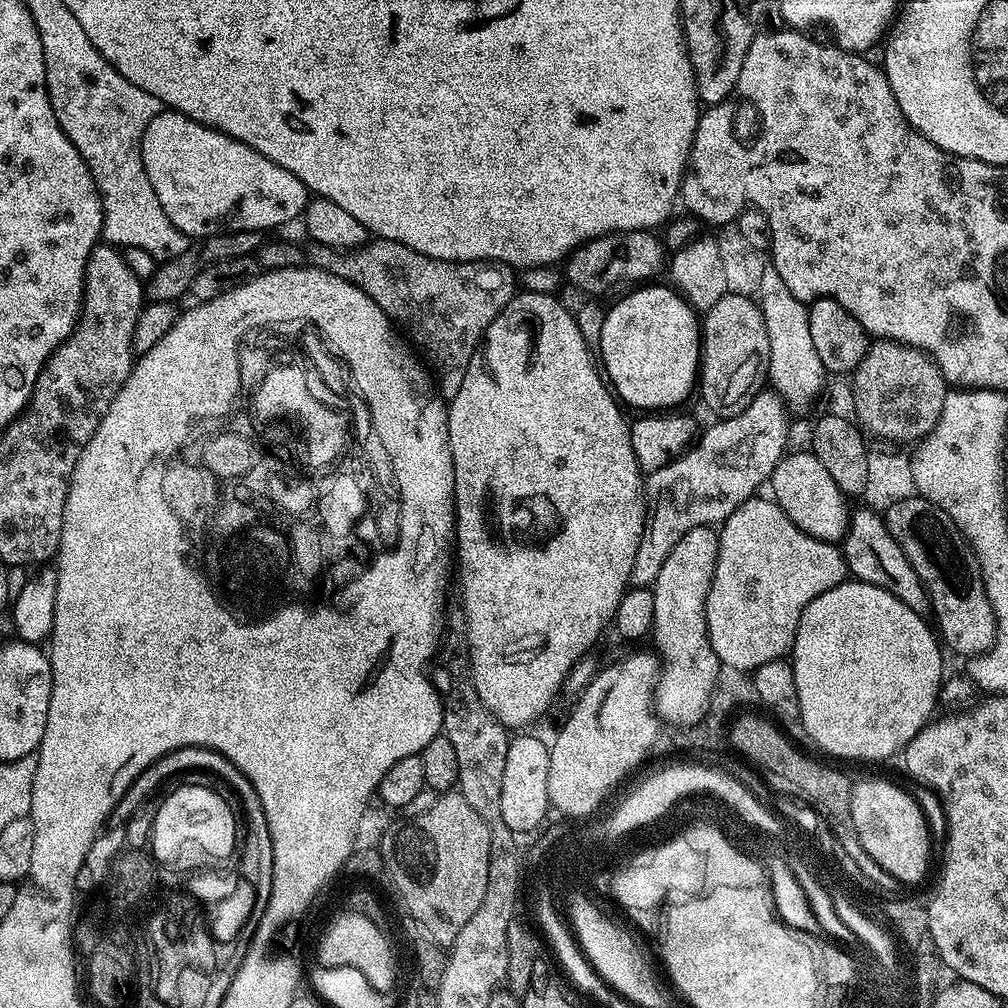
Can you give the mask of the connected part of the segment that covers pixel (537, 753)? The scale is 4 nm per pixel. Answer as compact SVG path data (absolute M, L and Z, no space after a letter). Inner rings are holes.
M516 734L509 739L506 750L506 770L502 774L502 822L517 834L532 832L550 812L548 779L550 778L550 748L536 736Z

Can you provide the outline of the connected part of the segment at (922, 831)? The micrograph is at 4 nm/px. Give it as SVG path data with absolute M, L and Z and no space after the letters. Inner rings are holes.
M856 780L852 786L850 798L850 814L854 818L854 830L858 830L858 839L866 854L878 862L894 878L898 878L901 885L916 884L928 872L928 824L924 821L924 812L916 805L916 800L908 792L903 792L896 784L888 780Z

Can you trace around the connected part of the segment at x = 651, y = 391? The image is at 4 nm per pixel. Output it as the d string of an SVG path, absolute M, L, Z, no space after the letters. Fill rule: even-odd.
M656 286L637 287L632 290L637 292L607 309L598 360L607 383L625 405L644 408L640 410L672 410L694 392L702 351L702 324L679 292L671 287L652 287Z

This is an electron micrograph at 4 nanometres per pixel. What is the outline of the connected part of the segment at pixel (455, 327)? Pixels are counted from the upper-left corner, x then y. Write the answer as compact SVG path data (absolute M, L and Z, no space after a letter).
M372 238L359 248L347 250L322 246L322 242L311 242L306 248L306 260L311 267L326 270L358 286L358 290L362 290L388 315L393 325L401 329L408 328L407 335L412 335L424 347L423 355L436 360L436 368L441 372L440 380L438 376L438 388L448 398L459 388L466 374L466 366L470 366L470 358L474 358L484 338L484 331L488 329L490 322L494 322L494 318L498 318L498 314L504 312L504 308L518 291L517 273L507 264L491 260L471 260L461 264L456 264L453 260L435 260L393 240Z

